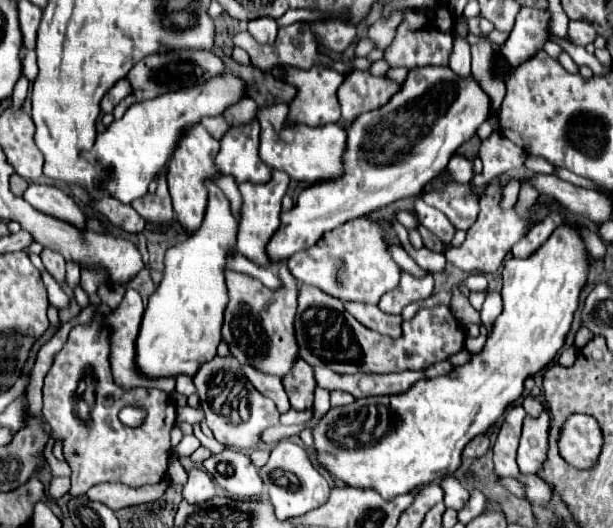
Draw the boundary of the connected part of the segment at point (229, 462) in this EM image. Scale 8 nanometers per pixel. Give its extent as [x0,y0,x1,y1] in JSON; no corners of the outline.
[204,448,262,498]

